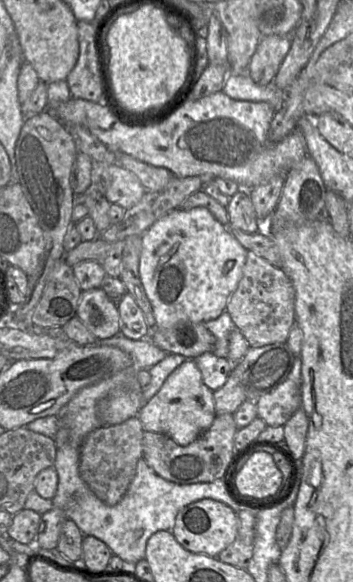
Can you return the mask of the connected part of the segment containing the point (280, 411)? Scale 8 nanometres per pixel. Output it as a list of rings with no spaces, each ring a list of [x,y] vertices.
[[[287,378],[256,401],[257,415],[268,426],[283,426],[301,407],[301,385]]]

